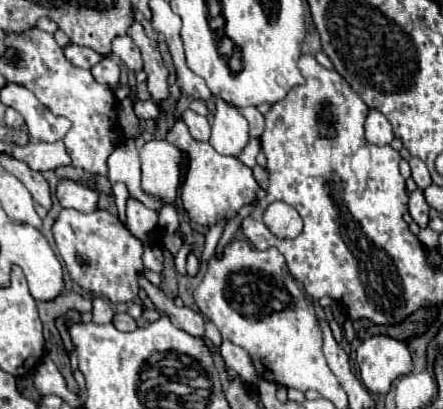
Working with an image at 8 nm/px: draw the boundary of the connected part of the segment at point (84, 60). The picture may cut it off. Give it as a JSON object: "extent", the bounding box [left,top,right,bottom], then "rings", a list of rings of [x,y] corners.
{"extent":[65,44,103,68],"rings":[[[77,44],[67,46],[65,48],[65,56],[67,56],[69,62],[73,62],[75,66],[81,66],[81,68],[91,68],[91,66],[95,66],[103,58],[95,50],[85,48],[85,46],[77,46]]]}

